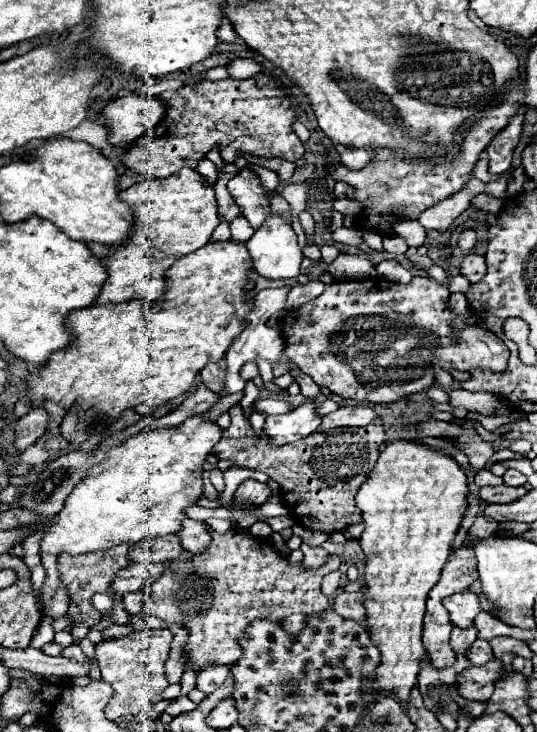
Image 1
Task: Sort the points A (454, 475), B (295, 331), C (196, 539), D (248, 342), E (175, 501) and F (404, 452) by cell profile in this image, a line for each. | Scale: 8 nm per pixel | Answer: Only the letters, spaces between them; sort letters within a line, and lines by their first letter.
A F
B
C
D
E

